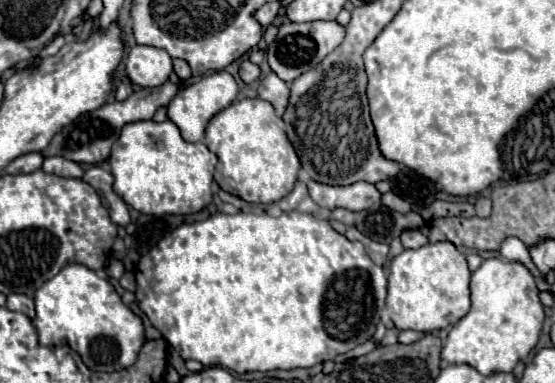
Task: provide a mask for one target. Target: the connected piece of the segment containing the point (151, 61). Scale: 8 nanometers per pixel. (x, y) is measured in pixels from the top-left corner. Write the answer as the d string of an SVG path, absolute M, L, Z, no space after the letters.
M134 45L126 59L126 75L132 85L158 87L168 81L172 73L172 59L164 49Z

